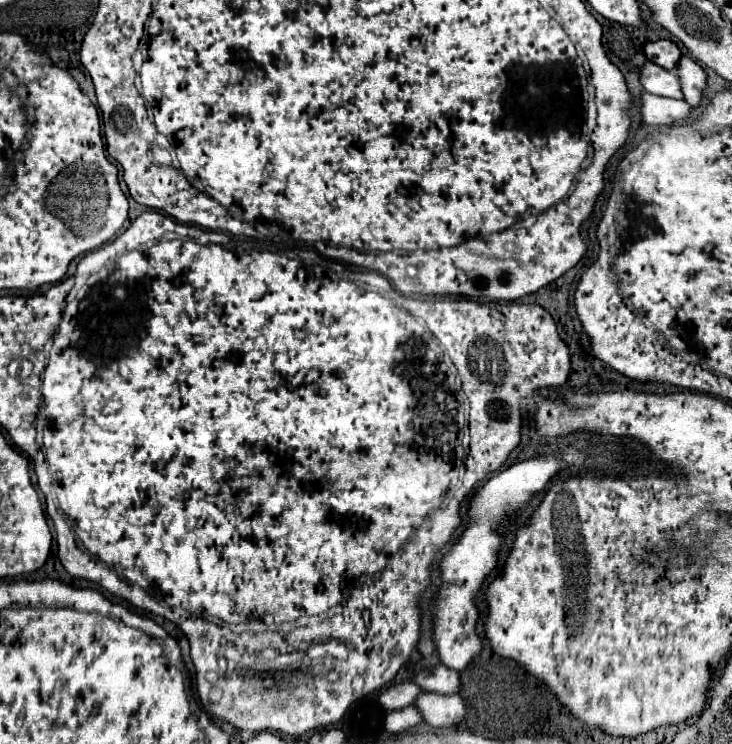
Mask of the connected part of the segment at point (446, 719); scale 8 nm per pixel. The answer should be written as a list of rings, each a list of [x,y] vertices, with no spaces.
[[[424,692],[416,702],[414,702],[422,714],[424,720],[430,726],[446,728],[454,726],[464,720],[466,716],[466,702],[460,694],[436,694],[436,692]]]

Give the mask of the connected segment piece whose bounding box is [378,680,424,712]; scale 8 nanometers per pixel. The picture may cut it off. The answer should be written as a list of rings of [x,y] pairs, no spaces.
[[[408,680],[408,682],[402,682],[402,684],[390,686],[386,692],[380,694],[378,702],[380,702],[380,706],[384,706],[384,710],[388,710],[388,712],[390,712],[390,710],[400,710],[400,708],[404,708],[404,706],[410,706],[422,692],[424,692],[424,690],[422,690],[416,682]]]

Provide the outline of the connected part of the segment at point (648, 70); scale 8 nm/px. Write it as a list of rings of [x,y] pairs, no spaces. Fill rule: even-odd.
[[[648,62],[642,68],[640,82],[642,82],[644,90],[650,92],[650,94],[668,96],[668,98],[680,98],[680,100],[684,98],[682,88],[680,88],[680,78],[674,72],[670,72],[670,70],[664,70],[658,64]]]

